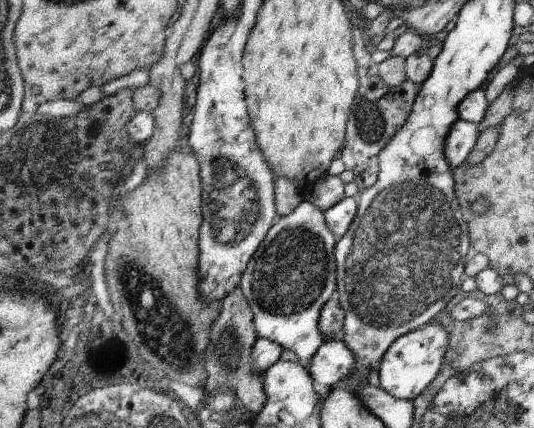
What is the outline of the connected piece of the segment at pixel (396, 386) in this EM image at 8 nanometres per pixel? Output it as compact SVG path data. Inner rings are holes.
M438 321L401 335L398 343L389 347L390 355L386 355L386 363L380 363L378 367L380 388L397 398L416 399L441 373L448 347L449 331Z

